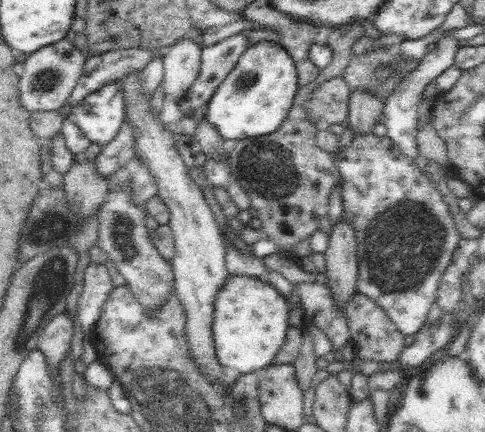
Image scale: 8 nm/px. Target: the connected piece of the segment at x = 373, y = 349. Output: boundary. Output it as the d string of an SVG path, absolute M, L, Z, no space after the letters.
M355 292L350 302L344 309L344 315L348 321L351 341L355 347L355 361L387 361L395 362L404 350L405 336L397 326L391 321L391 318L385 314L385 311L372 299Z

